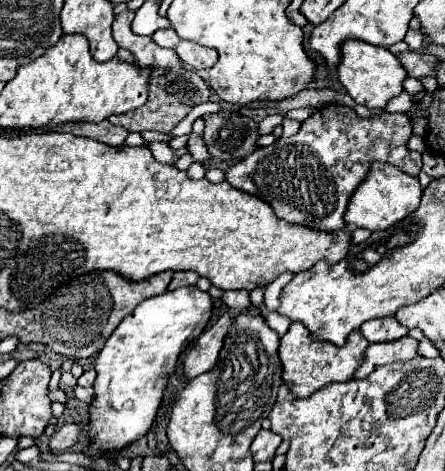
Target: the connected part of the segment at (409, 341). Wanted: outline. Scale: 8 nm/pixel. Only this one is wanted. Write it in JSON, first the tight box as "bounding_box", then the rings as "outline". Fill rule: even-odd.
{"bounding_box":[355,336,419,378],"outline":[[[403,336],[401,340],[393,340],[393,342],[369,344],[365,350],[365,362],[355,372],[355,378],[367,378],[373,370],[385,364],[413,360],[413,356],[419,356],[417,346],[419,342],[411,336]]]}

